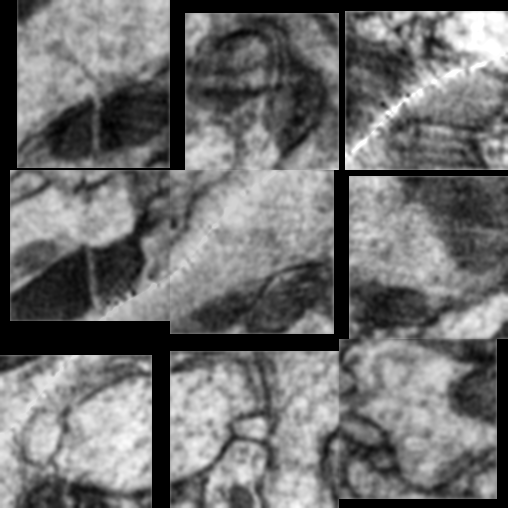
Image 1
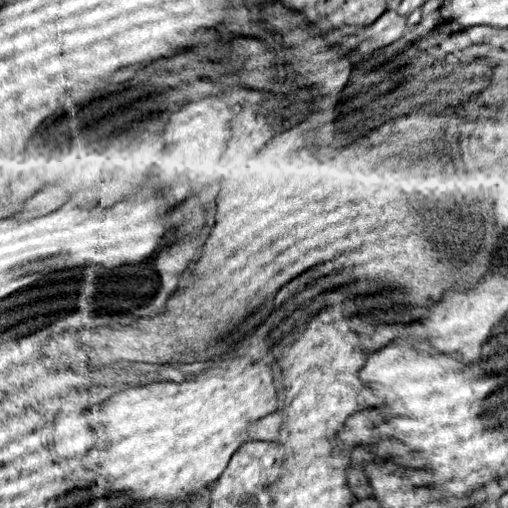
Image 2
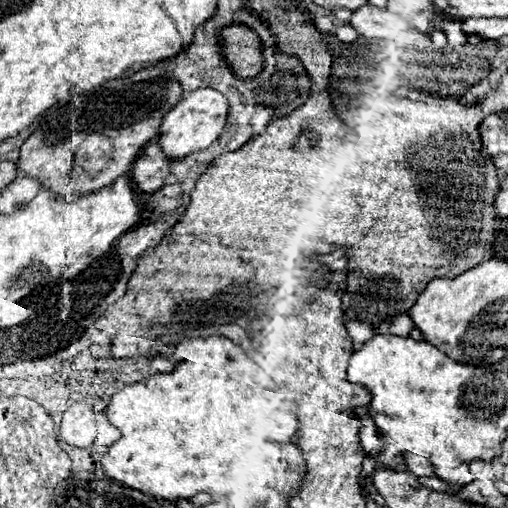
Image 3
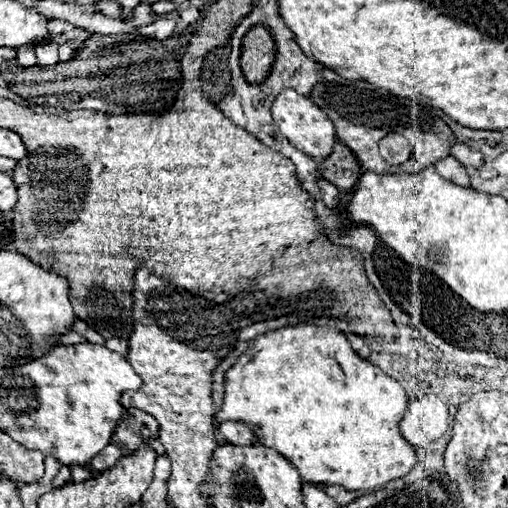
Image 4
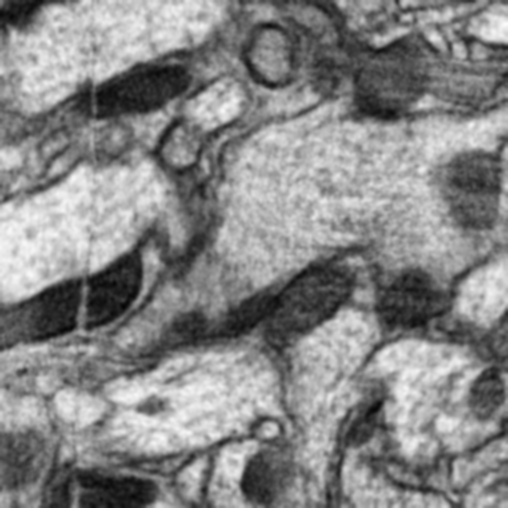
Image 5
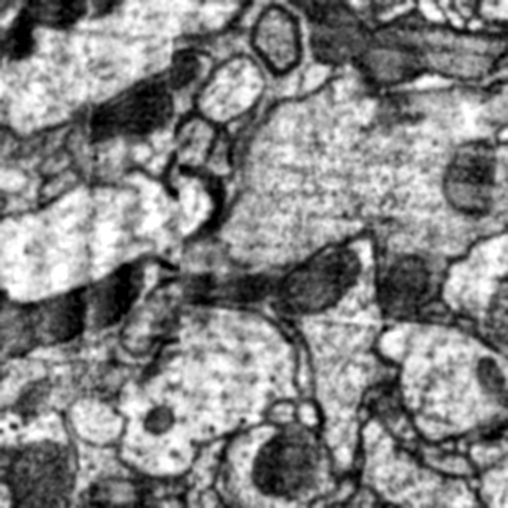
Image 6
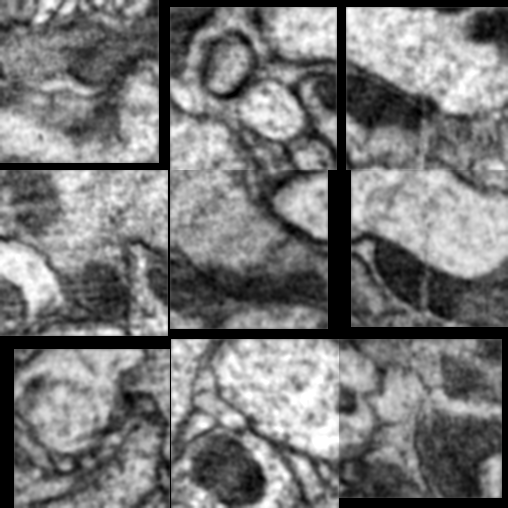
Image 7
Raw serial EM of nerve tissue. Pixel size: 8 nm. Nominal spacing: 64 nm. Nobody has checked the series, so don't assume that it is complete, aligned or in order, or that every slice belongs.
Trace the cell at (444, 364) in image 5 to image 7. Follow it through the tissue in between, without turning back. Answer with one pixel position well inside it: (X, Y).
(70, 389)

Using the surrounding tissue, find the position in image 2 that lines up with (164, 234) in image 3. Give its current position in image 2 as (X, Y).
(199, 254)

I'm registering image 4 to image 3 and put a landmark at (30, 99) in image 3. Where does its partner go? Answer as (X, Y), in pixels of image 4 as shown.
(457, 100)

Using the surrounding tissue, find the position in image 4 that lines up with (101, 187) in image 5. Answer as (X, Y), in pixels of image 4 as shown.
(409, 190)

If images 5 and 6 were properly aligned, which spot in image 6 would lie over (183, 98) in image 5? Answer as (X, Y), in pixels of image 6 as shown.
(190, 89)

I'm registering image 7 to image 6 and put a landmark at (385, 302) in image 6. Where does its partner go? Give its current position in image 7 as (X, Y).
(128, 310)

